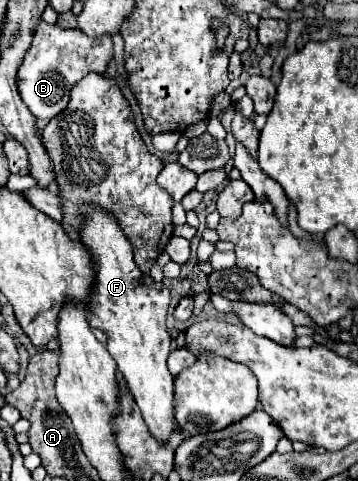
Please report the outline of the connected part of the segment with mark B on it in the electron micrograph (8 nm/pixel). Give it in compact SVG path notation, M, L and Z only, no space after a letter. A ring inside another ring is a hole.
M42 23L34 33L34 41L26 51L22 67L18 67L16 83L20 97L30 109L30 113L38 119L38 123L48 123L68 105L68 95L74 83L78 83L84 75L92 71L104 73L110 59L112 59L110 37L92 39L78 29L72 31L72 29L60 29L58 25Z

